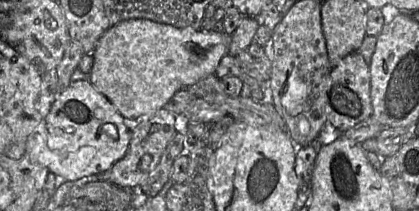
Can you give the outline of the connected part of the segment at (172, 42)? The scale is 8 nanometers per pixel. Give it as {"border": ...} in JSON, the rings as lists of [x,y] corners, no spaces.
{"border":[[[129,19],[111,26],[99,39],[92,55],[94,63],[89,80],[124,118],[145,121],[164,108],[171,97],[200,79],[215,74],[221,59],[228,54],[231,35],[203,33],[193,28],[177,28],[148,19]]]}

